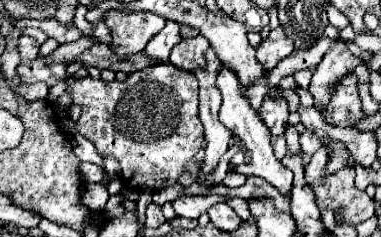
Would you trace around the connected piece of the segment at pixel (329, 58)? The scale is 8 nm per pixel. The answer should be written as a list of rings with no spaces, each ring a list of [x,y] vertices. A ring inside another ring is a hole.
[[[335,38],[333,42],[335,44],[329,48],[329,52],[325,52],[321,62],[317,64],[313,78],[311,78],[311,86],[309,86],[309,92],[315,98],[317,110],[327,108],[335,82],[341,80],[343,76],[351,74],[361,64],[361,60],[345,48],[341,38]]]

